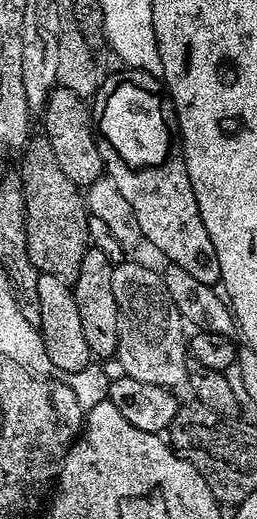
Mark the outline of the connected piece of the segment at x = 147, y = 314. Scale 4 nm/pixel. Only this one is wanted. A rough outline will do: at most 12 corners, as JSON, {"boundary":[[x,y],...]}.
{"boundary":[[112,269],[123,375],[183,385],[186,324],[164,277]]}

